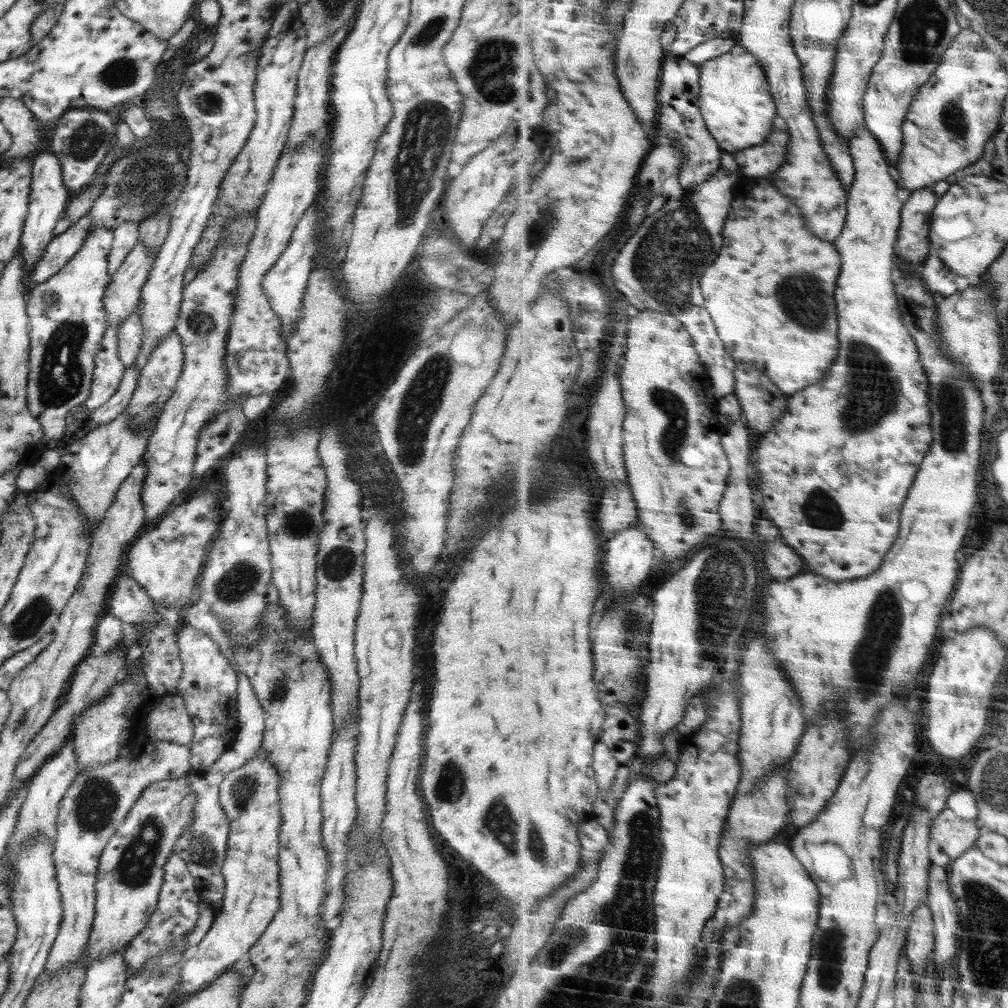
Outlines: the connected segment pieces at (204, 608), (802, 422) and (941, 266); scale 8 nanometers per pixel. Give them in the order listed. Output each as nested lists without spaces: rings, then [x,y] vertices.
[[[195,599],[192,604],[186,607],[182,616],[182,622],[191,625],[198,631],[202,631],[202,633],[208,633],[208,637],[218,643],[222,655],[232,665],[233,661],[230,660],[232,659],[232,646],[226,642],[226,636],[224,636],[224,632],[220,628],[219,619],[209,612],[209,607],[203,600]]]
[[[861,126],[851,143],[852,155],[855,157],[858,176],[849,188],[849,217],[847,227],[843,235],[837,239],[836,245],[843,256],[842,276],[837,285],[837,301],[839,304],[839,325],[841,349],[835,366],[828,371],[826,378],[818,384],[805,388],[803,391],[793,393],[789,396],[790,404],[788,414],[782,416],[782,420],[776,421],[771,431],[762,438],[755,447],[754,466],[762,478],[761,493],[764,499],[764,511],[774,524],[777,524],[783,532],[783,537],[797,548],[797,551],[807,560],[810,568],[822,576],[835,581],[849,581],[864,578],[879,570],[887,559],[887,554],[896,544],[901,533],[903,506],[906,504],[914,486],[916,477],[923,467],[924,459],[927,458],[935,442],[935,430],[933,429],[931,403],[931,380],[928,378],[927,368],[923,363],[923,354],[920,352],[915,334],[902,320],[902,309],[897,293],[896,270],[898,268],[897,244],[899,232],[903,226],[904,202],[898,198],[900,184],[893,172],[888,156],[883,148],[880,138],[872,133],[870,129]]]
[[[931,254],[922,268],[927,288],[936,293],[938,301],[972,288],[976,279],[962,276],[950,268],[940,256]]]

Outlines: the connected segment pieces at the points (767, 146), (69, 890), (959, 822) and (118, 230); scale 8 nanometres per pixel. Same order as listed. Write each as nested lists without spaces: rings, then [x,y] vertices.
[[[780,116],[775,120],[773,130],[764,144],[733,154],[742,176],[769,178],[780,172],[782,166],[788,162],[790,144],[792,144],[788,121]]]
[[[148,739],[138,755],[83,770],[68,787],[60,801],[53,850],[63,915],[46,961],[45,972],[57,972],[83,956],[96,911],[95,882],[99,856],[114,831],[124,822],[128,811],[149,784],[186,775],[192,770],[190,760],[188,744]]]
[[[948,806],[934,819],[932,838],[934,844],[955,861],[974,848],[985,832],[978,819],[966,820]]]
[[[129,220],[123,222],[113,229],[114,240],[111,244],[111,251],[108,252],[108,271],[110,276],[116,272],[117,268],[122,266],[122,261],[126,255],[136,246],[139,242],[139,223]]]

